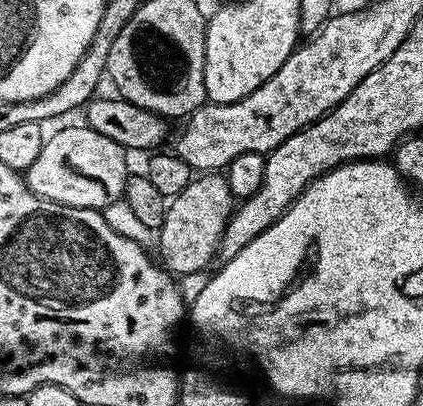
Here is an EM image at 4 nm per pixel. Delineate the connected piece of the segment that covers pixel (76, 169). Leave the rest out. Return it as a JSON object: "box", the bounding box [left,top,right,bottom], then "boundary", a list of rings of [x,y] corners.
{"box":[24,125,128,211],"boundary":[[[85,125],[62,127],[46,135],[36,161],[28,165],[24,178],[32,193],[48,201],[97,211],[122,199],[128,178],[126,155],[127,148],[112,141],[112,137],[104,137],[104,133],[96,133],[96,129]]]}

